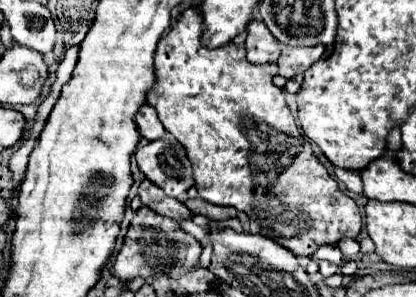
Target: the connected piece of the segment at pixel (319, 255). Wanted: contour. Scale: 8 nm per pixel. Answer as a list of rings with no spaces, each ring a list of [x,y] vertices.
[[[333,245],[333,247],[319,247],[309,259],[311,261],[323,261],[325,259],[325,261],[331,261],[331,263],[337,263],[337,265],[343,263],[343,255],[341,255],[337,245]]]

